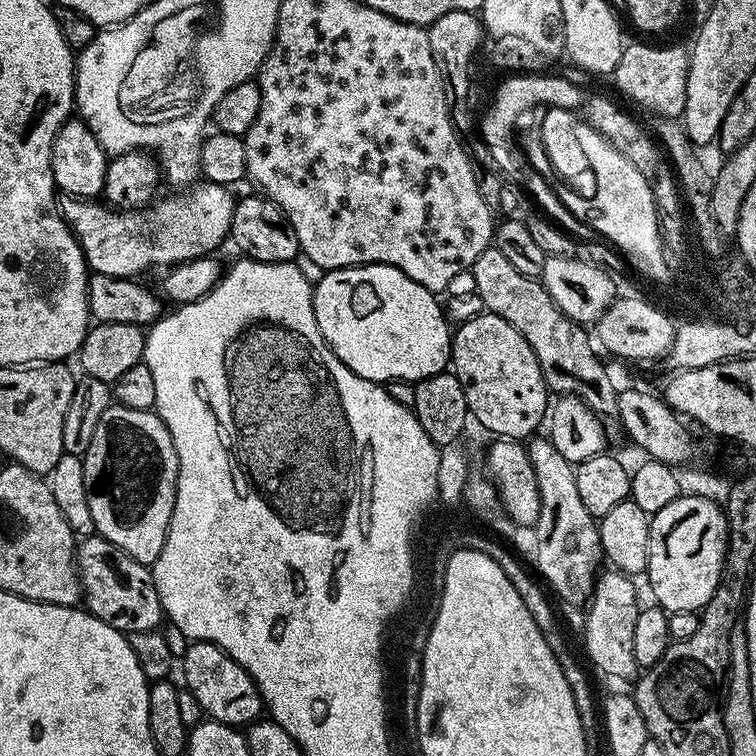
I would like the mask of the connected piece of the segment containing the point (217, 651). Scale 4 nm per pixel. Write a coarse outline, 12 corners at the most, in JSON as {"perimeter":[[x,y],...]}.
{"perimeter":[[189,643],[183,687],[207,719],[247,726],[264,700],[218,646]]}

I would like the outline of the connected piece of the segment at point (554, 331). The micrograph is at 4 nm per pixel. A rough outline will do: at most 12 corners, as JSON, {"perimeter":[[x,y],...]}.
{"perimeter":[[495,246],[470,270],[483,307],[530,342],[553,393],[600,410],[589,329]]}

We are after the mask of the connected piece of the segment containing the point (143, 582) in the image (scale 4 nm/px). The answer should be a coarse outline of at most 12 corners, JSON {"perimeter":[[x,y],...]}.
{"perimeter":[[98,535],[76,547],[85,609],[125,634],[164,608],[151,569]]}

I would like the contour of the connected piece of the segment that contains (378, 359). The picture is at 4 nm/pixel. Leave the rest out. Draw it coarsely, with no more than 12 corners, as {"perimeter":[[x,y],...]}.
{"perimeter":[[393,264],[325,271],[312,305],[352,373],[451,363],[435,293]]}

